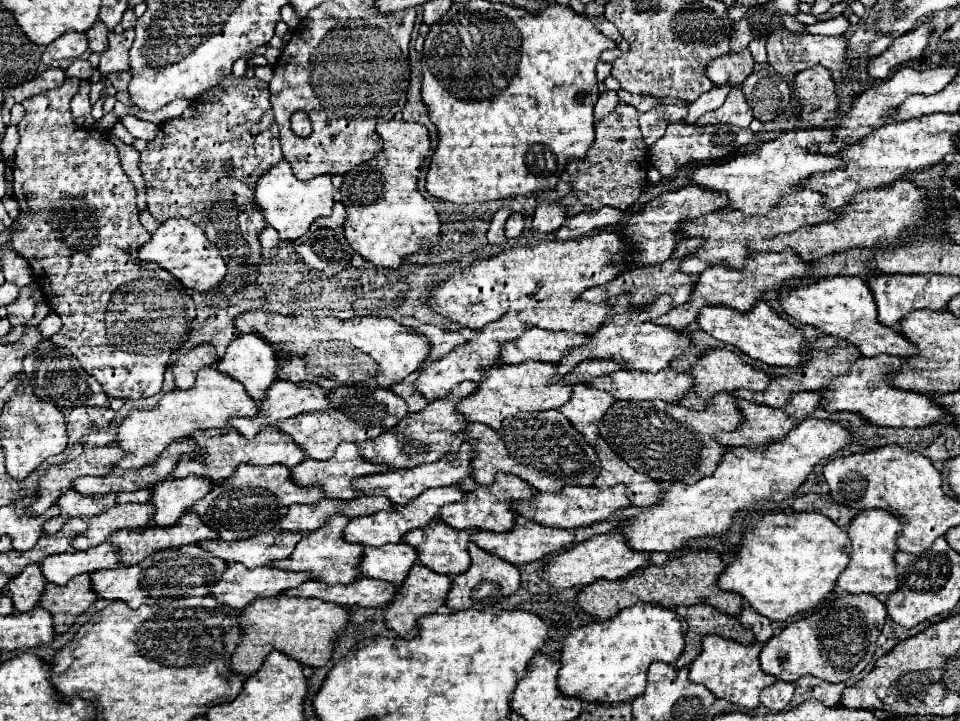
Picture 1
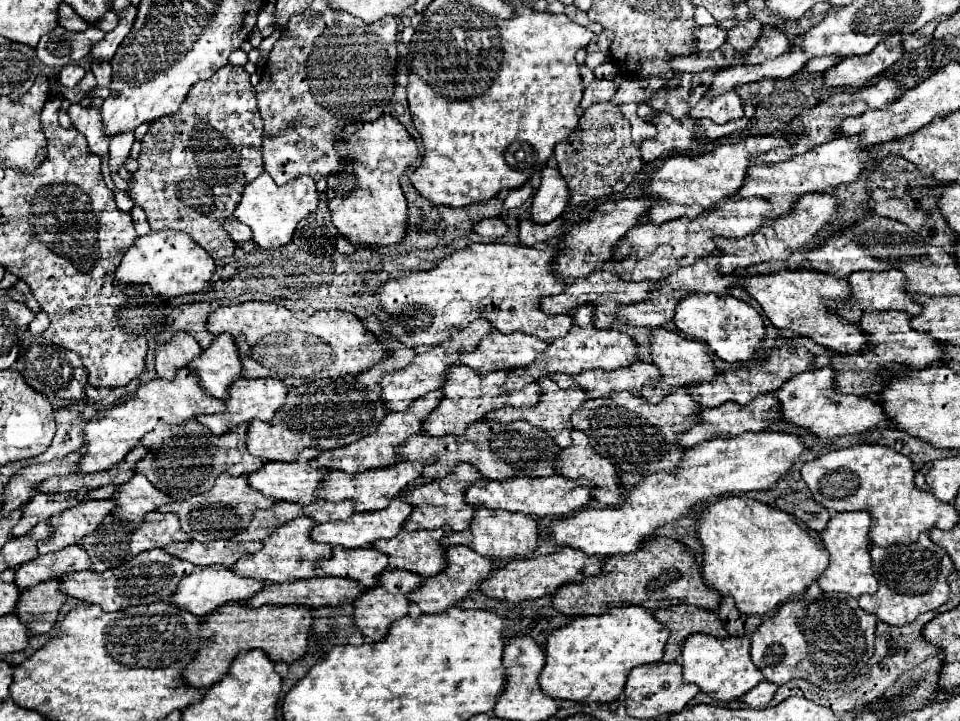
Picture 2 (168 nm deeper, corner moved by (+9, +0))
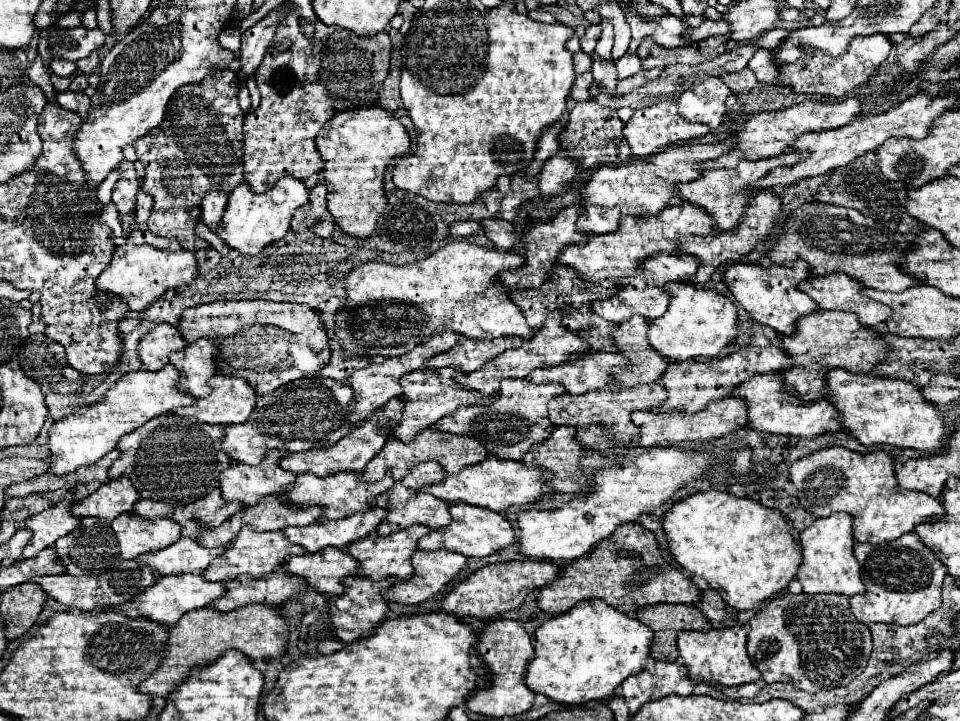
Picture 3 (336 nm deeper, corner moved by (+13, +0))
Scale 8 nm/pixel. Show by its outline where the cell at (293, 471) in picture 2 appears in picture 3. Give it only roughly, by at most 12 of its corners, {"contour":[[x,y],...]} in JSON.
{"contour":[[273,449],[261,465],[235,463],[219,477],[223,499],[255,505],[283,495],[295,473]]}

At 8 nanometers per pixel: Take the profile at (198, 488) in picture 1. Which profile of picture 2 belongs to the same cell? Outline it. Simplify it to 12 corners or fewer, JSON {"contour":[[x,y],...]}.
{"contour":[[135,473],[111,499],[113,515],[141,523],[171,497]]}

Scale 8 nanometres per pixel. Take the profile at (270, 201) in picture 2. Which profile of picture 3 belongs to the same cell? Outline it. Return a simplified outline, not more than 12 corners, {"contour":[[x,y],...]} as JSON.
{"contour":[[301,179],[265,193],[243,181],[229,195],[219,237],[257,255],[287,235],[307,205]]}

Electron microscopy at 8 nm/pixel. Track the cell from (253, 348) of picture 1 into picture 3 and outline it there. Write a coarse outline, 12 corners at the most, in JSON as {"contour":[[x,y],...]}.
{"contour":[[199,339],[173,353],[183,391],[197,399],[217,373],[215,345]]}

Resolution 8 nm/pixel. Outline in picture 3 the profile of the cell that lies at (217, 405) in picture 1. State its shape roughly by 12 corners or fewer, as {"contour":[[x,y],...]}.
{"contour":[[171,365],[125,373],[55,421],[51,473],[95,465],[123,435],[195,403]]}

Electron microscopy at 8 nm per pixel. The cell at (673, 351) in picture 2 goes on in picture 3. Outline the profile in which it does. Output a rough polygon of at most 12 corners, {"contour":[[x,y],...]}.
{"contour":[[633,315],[613,335],[633,365],[611,371],[625,387],[657,383],[673,363],[651,351],[647,319]]}

